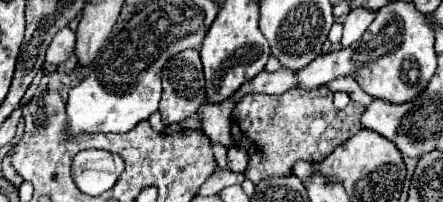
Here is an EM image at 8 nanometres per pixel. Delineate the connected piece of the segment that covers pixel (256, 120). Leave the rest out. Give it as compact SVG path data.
M317 87L311 91L303 91L303 89L291 89L285 91L281 95L263 95L263 93L255 93L255 95L245 95L233 109L231 113L231 139L233 145L247 151L249 155L249 163L245 169L245 179L251 179L255 185L263 179L269 177L277 177L277 175L293 175L293 165L297 161L321 161L327 155L331 155L331 151L335 147L339 147L341 143L345 143L349 137L353 137L359 129L361 129L361 115L363 115L365 107L351 101L343 111L333 107L333 91L329 87Z

